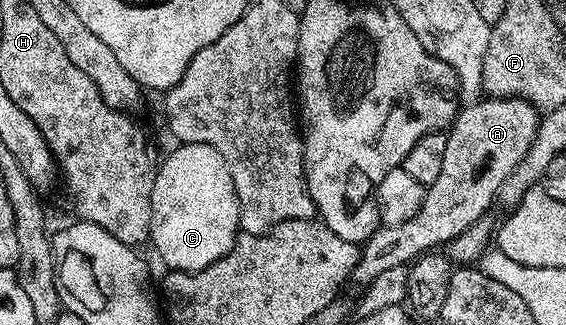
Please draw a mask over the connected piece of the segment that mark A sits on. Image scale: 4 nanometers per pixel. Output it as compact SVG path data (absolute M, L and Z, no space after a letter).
M493 96L479 98L471 105L460 107L459 115L451 124L447 132L445 142L445 159L441 165L441 174L437 182L426 185L423 193L423 205L409 222L392 228L380 226L374 234L362 245L359 253L359 261L353 273L354 283L366 286L370 280L377 278L377 274L385 274L385 270L393 270L402 264L410 265L420 256L432 251L442 249L451 241L457 239L465 230L473 226L479 219L486 217L491 211L491 203L494 205L499 198L502 184L511 174L514 168L526 158L528 150L538 134L541 113L527 100L516 96Z

